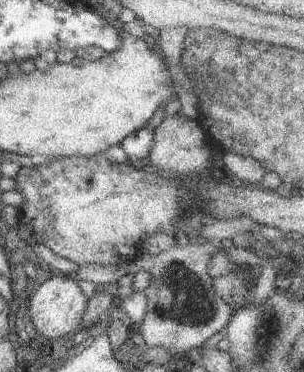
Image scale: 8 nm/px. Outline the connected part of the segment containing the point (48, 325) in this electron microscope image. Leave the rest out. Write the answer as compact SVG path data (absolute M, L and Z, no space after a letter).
M53 277L40 279L33 284L31 290L25 297L29 300L29 314L32 325L36 332L46 338L47 342L55 341L58 338L67 340L70 336L77 332L82 316L87 311L87 300L78 287L77 281L73 281L68 277Z

